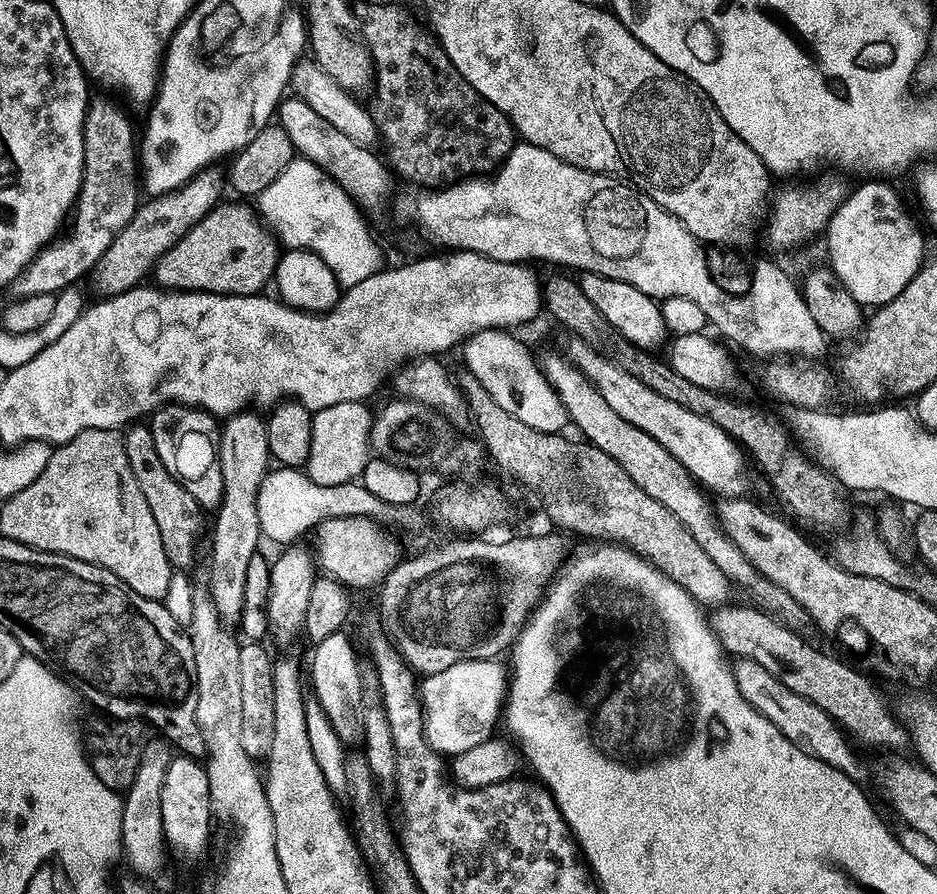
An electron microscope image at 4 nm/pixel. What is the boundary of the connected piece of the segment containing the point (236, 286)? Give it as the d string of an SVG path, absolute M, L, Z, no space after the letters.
M221 203L189 230L169 252L160 256L154 269L155 283L164 290L220 292L223 296L254 296L265 291L276 275L276 264L282 255L281 245L251 207Z

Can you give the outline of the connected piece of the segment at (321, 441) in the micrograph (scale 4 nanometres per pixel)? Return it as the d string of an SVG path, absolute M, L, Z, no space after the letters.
M365 401L346 402L339 403L336 406L324 407L322 410L313 413L312 428L311 428L311 453L308 455L308 463L306 465L306 473L311 480L324 486L334 486L338 484L344 484L359 479L365 470L368 462L372 458L371 451L371 434L372 434L372 417L374 415L373 409L368 408L368 404Z

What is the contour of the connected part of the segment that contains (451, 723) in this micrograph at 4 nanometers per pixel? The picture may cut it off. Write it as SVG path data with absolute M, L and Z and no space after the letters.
M497 659L459 660L454 666L421 681L424 733L432 749L443 756L456 758L493 737L510 687L509 675L500 663Z

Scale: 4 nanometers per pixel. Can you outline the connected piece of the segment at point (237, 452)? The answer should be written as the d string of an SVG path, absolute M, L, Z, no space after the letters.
M245 410L229 417L223 423L220 435L223 498L216 512L218 516L214 524L214 536L212 538L212 586L210 585L210 593L219 617L230 626L232 623L235 625L241 621L248 564L250 564L252 556L259 551L259 542L262 542L257 498L262 480L269 471L272 462L267 423L262 416L260 418L254 413L255 411Z

